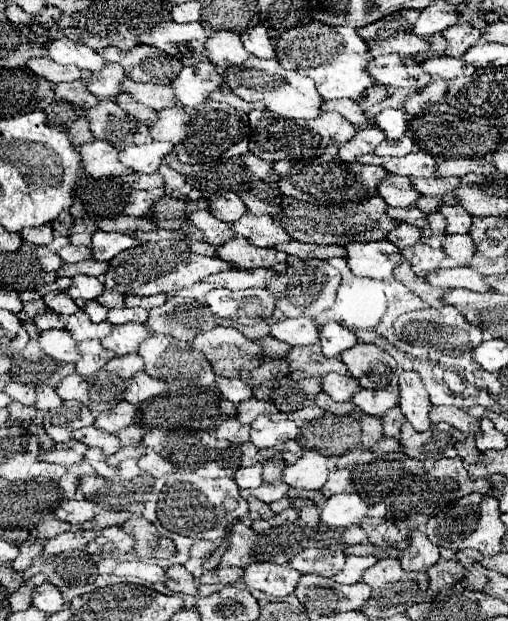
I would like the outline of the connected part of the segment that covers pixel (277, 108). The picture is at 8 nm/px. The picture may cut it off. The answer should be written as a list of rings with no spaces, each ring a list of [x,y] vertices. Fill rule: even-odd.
[[[251,56],[247,68],[241,68],[241,66],[229,68],[229,90],[231,92],[235,90],[235,94],[247,102],[253,102],[253,100],[263,102],[267,110],[273,110],[283,118],[311,120],[321,114],[319,106],[323,100],[317,94],[313,80],[307,76],[301,76],[293,70],[285,70],[275,60],[261,60],[261,58]],[[265,62],[271,62],[271,64],[265,66]]]

